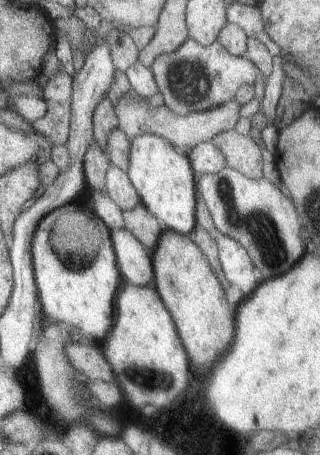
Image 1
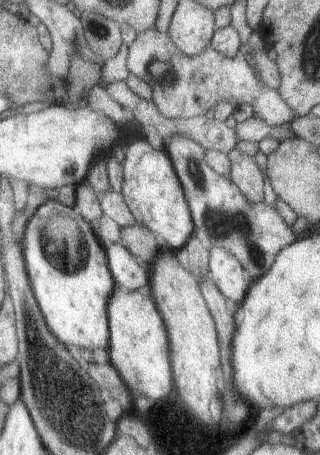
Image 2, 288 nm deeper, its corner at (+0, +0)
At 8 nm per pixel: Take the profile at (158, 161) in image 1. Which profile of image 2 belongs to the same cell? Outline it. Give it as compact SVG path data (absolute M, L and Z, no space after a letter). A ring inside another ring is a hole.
M137 140L135 144L127 146L125 150L125 188L123 196L127 206L131 208L137 222L141 222L147 230L155 232L155 236L161 236L161 242L171 252L181 250L187 240L191 240L193 224L189 218L189 210L185 204L185 196L181 190L179 176L175 174L175 166L171 164L171 158L167 152L153 150L147 140Z

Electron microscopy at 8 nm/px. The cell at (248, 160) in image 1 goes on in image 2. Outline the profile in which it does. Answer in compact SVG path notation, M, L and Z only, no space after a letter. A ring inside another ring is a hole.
M237 148L227 152L231 164L231 182L249 202L263 202L263 174L251 156L239 152Z

